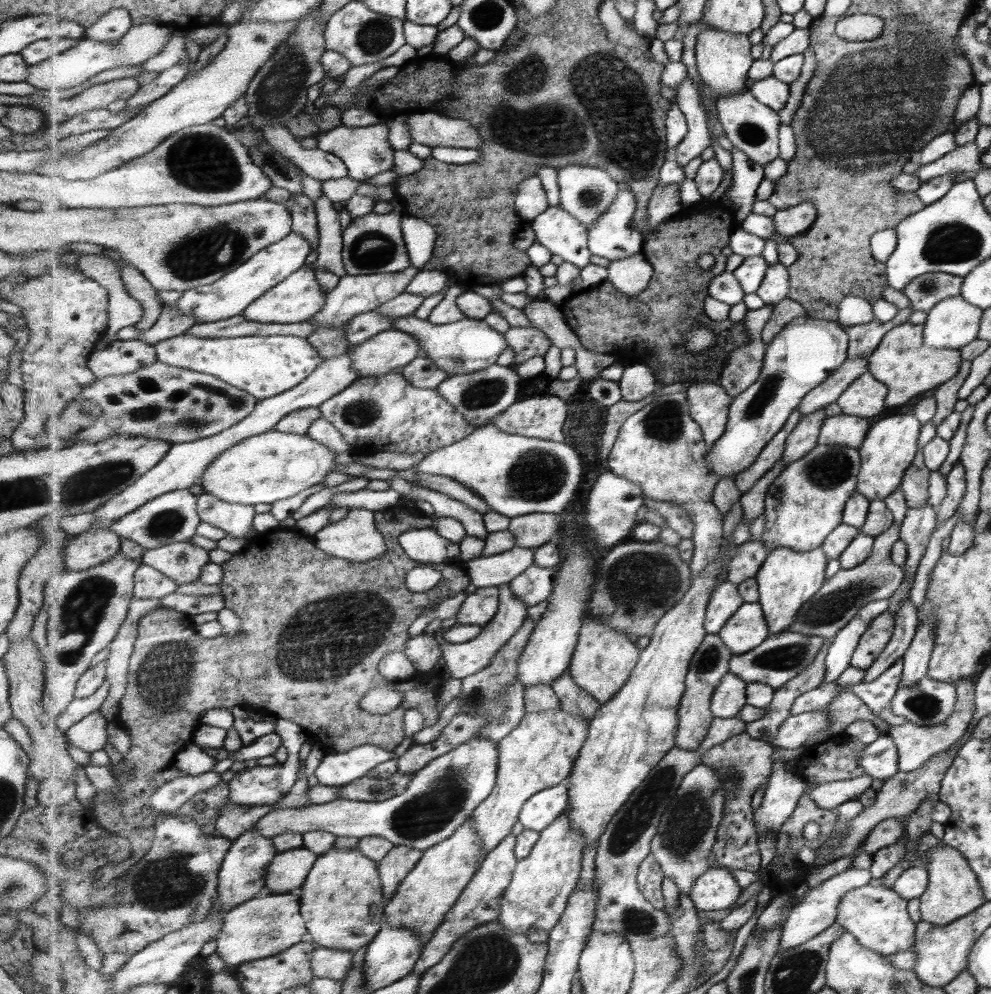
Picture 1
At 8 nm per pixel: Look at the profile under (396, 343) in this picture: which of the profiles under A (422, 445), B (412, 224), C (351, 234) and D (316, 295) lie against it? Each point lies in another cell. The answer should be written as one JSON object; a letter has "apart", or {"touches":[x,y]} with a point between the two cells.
{"A":{"touches":[381,374]},"B":"apart","C":"apart","D":"apart"}

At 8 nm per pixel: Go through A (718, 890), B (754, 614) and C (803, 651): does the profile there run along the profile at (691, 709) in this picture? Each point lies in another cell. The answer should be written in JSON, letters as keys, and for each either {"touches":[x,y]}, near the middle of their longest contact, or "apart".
{"A":"apart","B":{"touches":[725,643]},"C":{"touches":[729,662]}}

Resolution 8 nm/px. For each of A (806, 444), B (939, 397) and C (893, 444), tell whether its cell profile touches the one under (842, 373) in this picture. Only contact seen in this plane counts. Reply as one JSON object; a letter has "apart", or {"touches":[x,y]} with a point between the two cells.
{"A":{"touches":[813,412]},"B":"apart","C":"apart"}

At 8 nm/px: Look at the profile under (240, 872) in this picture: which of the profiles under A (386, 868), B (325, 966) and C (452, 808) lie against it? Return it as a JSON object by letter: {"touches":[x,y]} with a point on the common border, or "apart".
{"A":"apart","B":"apart","C":{"touches":[261,833]}}

